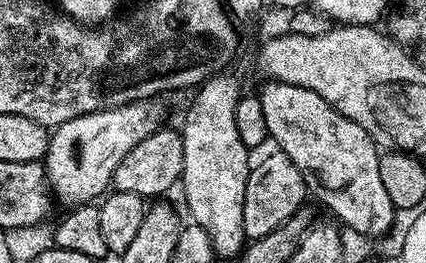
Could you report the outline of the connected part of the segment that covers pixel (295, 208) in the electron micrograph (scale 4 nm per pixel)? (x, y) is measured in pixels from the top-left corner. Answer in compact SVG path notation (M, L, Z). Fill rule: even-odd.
M274 148L271 151L271 154L264 155L259 162L257 159L251 165L248 184L244 188L244 224L242 227L247 239L250 240L268 236L277 226L283 226L285 222L303 209L302 201L308 198L306 181L302 179L302 174L296 168L296 164L292 164L292 160L288 160L288 156L283 150Z

